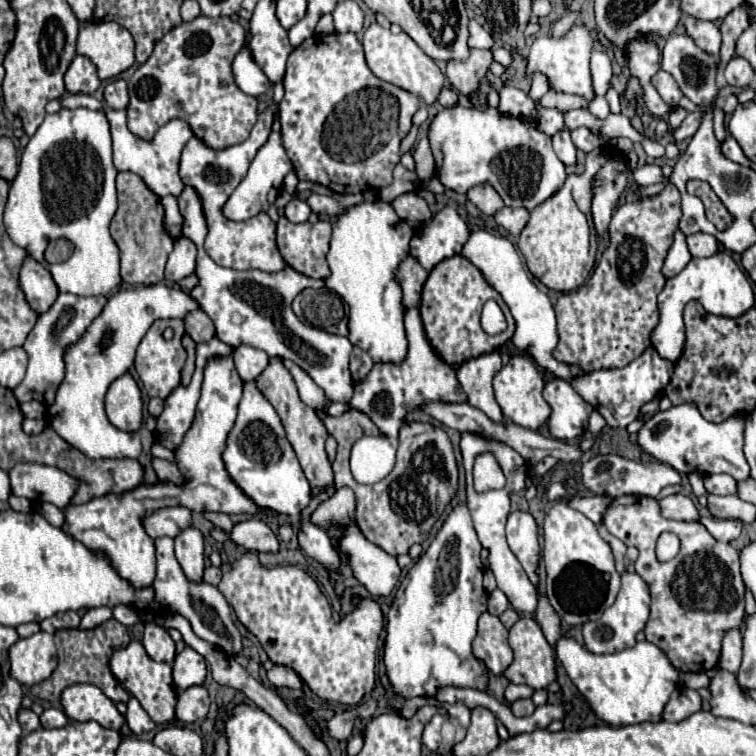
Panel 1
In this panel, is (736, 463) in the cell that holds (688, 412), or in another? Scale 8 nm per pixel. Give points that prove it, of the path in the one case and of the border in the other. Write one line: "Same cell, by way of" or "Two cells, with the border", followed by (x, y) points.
Same cell, by way of (714, 437)

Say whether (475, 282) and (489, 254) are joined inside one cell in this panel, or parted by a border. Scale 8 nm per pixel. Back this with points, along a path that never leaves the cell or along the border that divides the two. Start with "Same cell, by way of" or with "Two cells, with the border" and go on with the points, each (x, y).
Two cells, with the border (461, 255), (482, 272), (488, 284), (502, 296), (502, 300), (508, 306), (515, 320), (515, 332), (510, 343)

